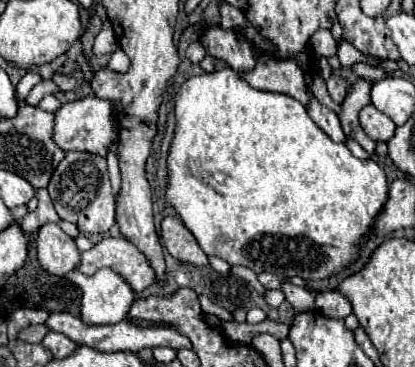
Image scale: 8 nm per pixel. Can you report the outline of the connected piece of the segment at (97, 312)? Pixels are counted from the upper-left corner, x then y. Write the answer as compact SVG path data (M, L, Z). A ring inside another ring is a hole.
M101 269L91 277L69 271L67 279L83 291L81 321L85 325L111 325L127 317L135 295L125 279L113 269Z

